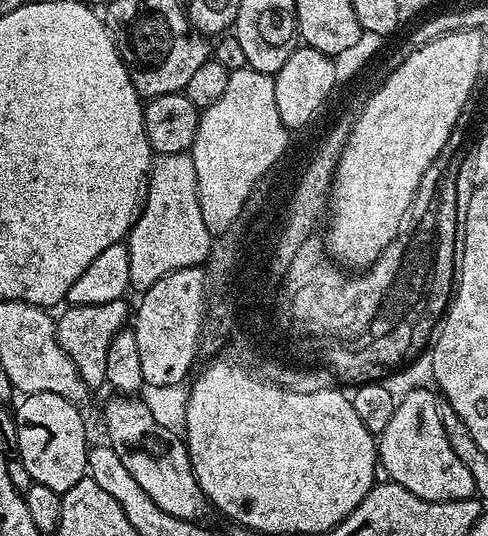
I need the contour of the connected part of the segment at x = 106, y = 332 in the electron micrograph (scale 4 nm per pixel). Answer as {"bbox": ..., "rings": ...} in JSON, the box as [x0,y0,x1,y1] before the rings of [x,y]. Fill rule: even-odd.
{"bbox":[56,299,131,389],"rings":[[[116,299],[103,305],[83,305],[82,307],[66,306],[65,312],[56,316],[57,340],[65,355],[75,361],[75,369],[79,369],[79,377],[90,389],[106,386],[107,351],[111,349],[111,341],[130,322],[131,307],[125,299]]]}

